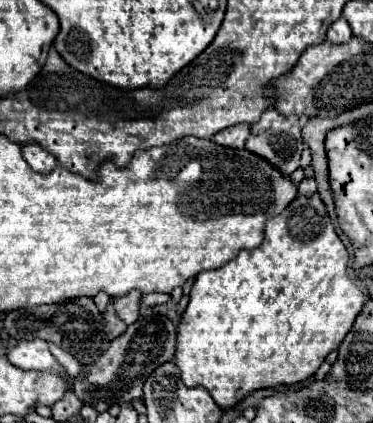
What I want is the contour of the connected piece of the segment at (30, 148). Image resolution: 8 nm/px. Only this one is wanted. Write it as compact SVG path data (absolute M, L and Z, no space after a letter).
M34 141L22 145L22 155L28 161L28 165L34 167L34 171L38 171L38 173L48 173L56 167L56 157L50 155L46 149L42 149Z

